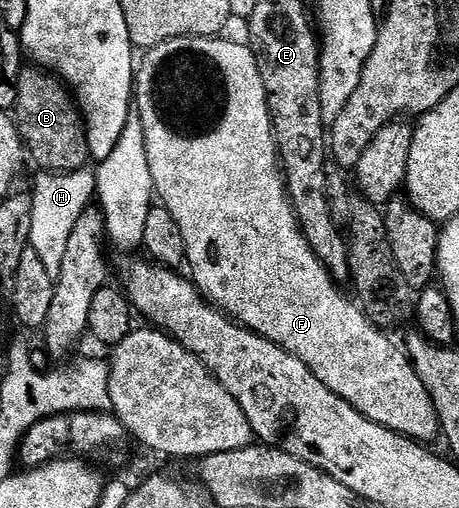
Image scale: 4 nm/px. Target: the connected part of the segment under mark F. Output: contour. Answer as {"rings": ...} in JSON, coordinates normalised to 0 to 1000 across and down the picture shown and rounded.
{"rings":[[[412,69],[410,73],[392,73],[390,77],[377,77],[375,81],[357,81],[349,89],[325,94],[316,102],[318,108],[307,110],[305,122],[296,132],[296,224],[309,232],[309,244],[314,246],[314,278],[318,280],[318,299],[322,301],[322,333],[331,333],[331,356],[336,358],[336,374],[342,390],[349,394],[351,406],[366,411],[366,419],[375,419],[375,427],[383,427],[383,443],[392,443],[392,459],[401,459],[401,482],[405,484],[405,518],[410,528],[414,526],[412,539],[418,543],[418,555],[434,573],[440,575],[447,587],[455,589],[460,596],[479,612],[490,612],[495,620],[514,636],[527,638],[527,642],[540,646],[545,652],[558,654],[560,659],[571,659],[584,671],[593,671],[601,679],[617,683],[627,695],[636,695],[654,711],[662,711],[662,719],[671,719],[680,726],[680,734],[688,734],[688,742],[697,742],[697,750],[706,750],[706,758],[715,758],[715,766],[723,766],[723,774],[732,774],[749,789],[758,789],[778,805],[778,809],[793,821],[802,821],[810,829],[819,829],[828,837],[837,837],[845,844],[854,844],[863,852],[885,856],[891,864],[908,864],[913,872],[928,876],[939,868],[935,864],[956,862],[959,835],[954,829],[954,815],[946,803],[946,791],[941,781],[932,774],[932,766],[924,766],[924,750],[915,750],[915,742],[906,734],[906,726],[895,719],[893,705],[885,699],[882,689],[874,681],[867,683],[847,667],[843,654],[828,646],[793,618],[786,602],[769,587],[763,589],[743,573],[739,559],[719,543],[719,533],[708,520],[693,510],[688,498],[675,486],[664,465],[658,463],[658,445],[649,439],[649,423],[641,417],[641,404],[634,398],[627,382],[627,370],[623,366],[623,354],[619,350],[619,331],[610,319],[610,307],[606,303],[606,278],[597,262],[597,236],[588,230],[588,197],[580,193],[580,169],[571,157],[571,144],[564,132],[562,112],[551,91],[538,89],[534,83],[508,85],[505,79],[492,77],[495,73],[468,73],[464,69]]]}

